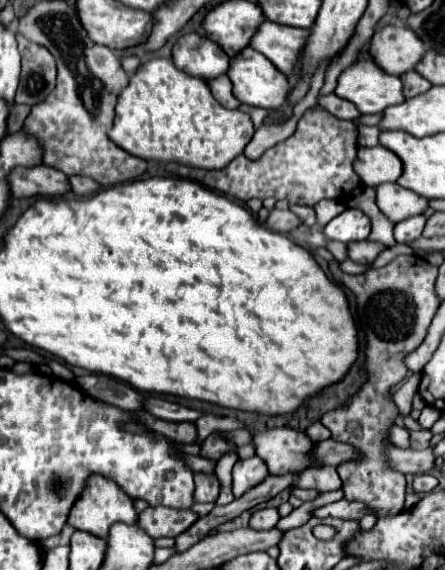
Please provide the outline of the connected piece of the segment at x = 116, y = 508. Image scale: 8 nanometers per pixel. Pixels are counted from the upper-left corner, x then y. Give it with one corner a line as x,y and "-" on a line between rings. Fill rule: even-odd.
90,475
90,479
86,479
86,487
82,489
82,495
76,499
68,515
68,523
74,529
88,531
96,537
106,537
110,525
116,521
122,521
128,525
134,525
138,521
138,513
132,505
132,499
112,479
106,479
104,475

